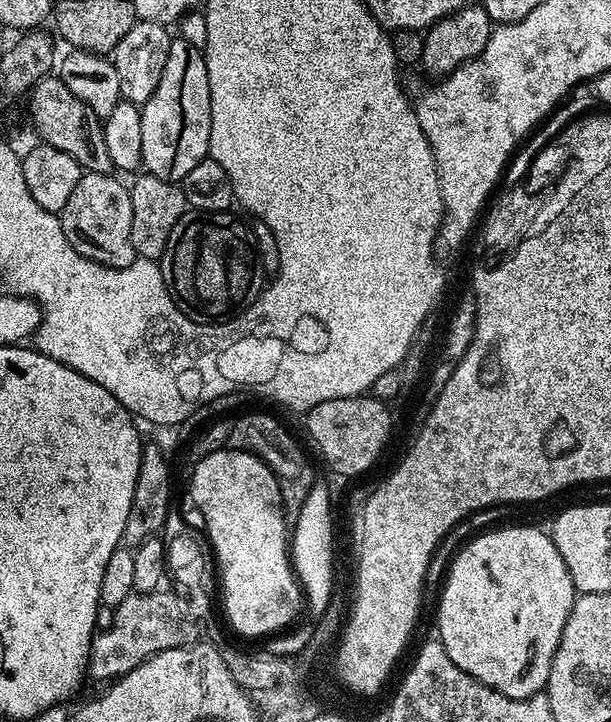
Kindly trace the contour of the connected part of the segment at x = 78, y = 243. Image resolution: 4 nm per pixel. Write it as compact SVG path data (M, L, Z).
M84 172L58 215L70 246L78 254L107 268L125 268L138 259L130 238L134 210L130 206L129 189L115 178L120 179L107 172Z

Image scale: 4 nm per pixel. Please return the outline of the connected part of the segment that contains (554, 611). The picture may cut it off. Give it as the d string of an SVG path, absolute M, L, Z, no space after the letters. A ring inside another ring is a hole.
M496 528L493 532L484 532L476 536L456 557L448 568L448 581L444 584L444 593L440 596L440 613L436 616L436 624L440 627L438 639L443 644L446 654L450 654L450 662L466 674L470 674L478 682L506 694L506 698L530 698L534 694L544 692L548 687L550 666L554 662L554 654L558 650L558 642L562 638L562 630L566 630L566 618L570 618L570 610L574 606L578 593L570 578L570 570L566 570L566 562L562 562L562 554L558 554L558 546L554 546L551 535L540 528Z

